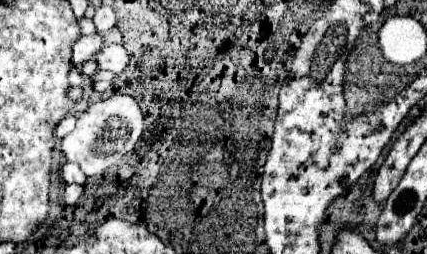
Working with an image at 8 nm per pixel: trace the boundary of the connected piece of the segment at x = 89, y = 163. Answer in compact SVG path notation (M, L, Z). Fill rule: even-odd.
M114 94L102 102L90 104L86 112L78 116L76 128L62 138L60 150L68 162L76 162L86 176L104 174L110 166L118 164L128 152L134 150L138 138L142 138L144 116L132 96Z

